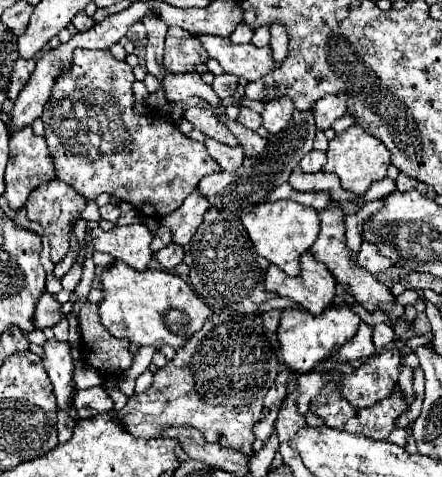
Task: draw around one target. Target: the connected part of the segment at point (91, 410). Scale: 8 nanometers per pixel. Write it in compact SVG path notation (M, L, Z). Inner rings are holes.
M91 387L85 391L77 391L73 405L75 405L81 419L89 419L89 417L95 417L99 413L107 413L113 409L113 401L105 393L103 387Z

